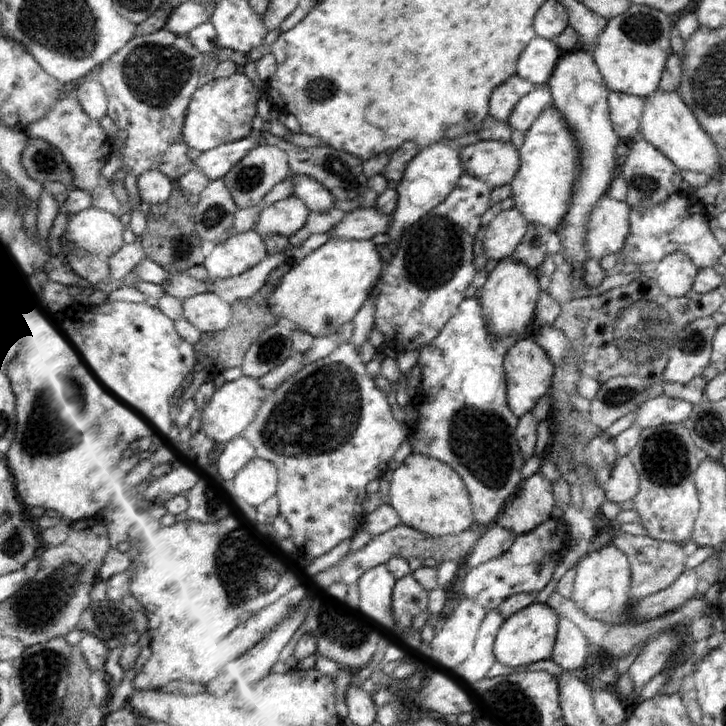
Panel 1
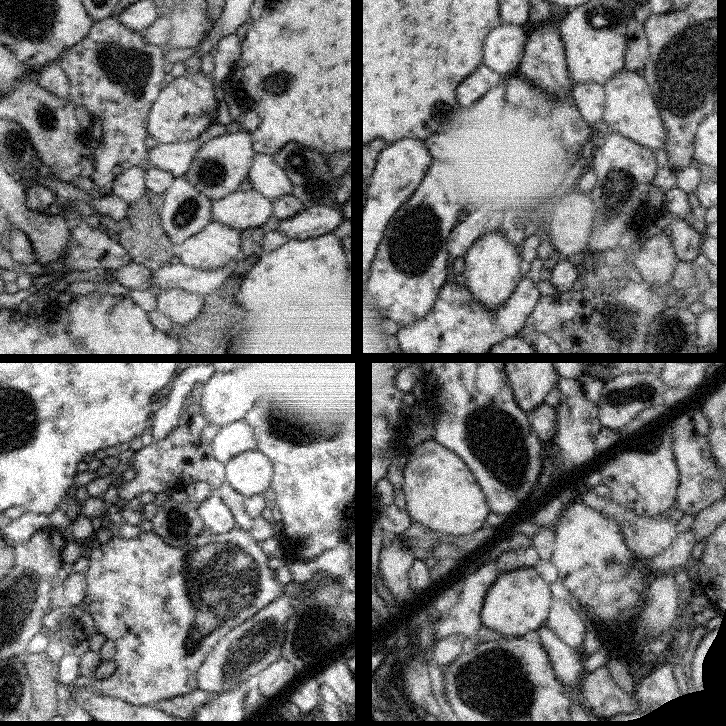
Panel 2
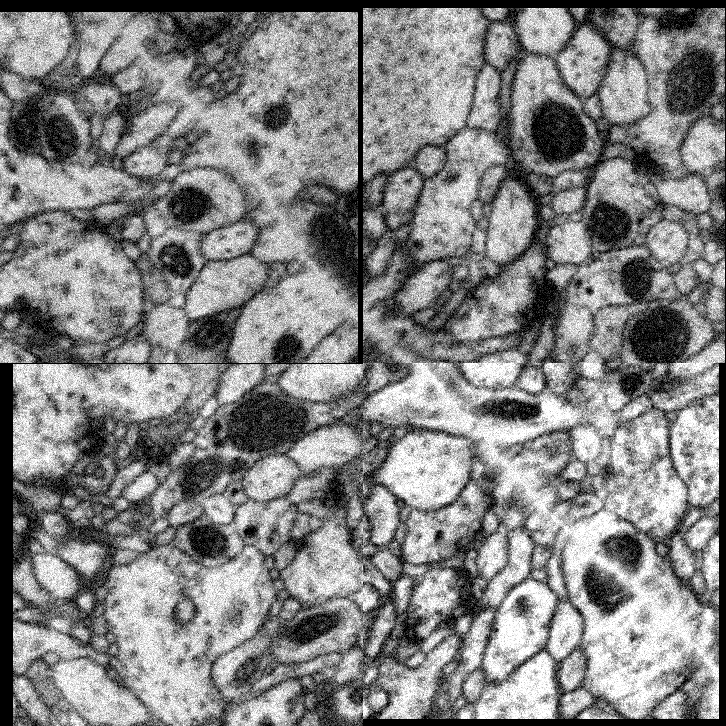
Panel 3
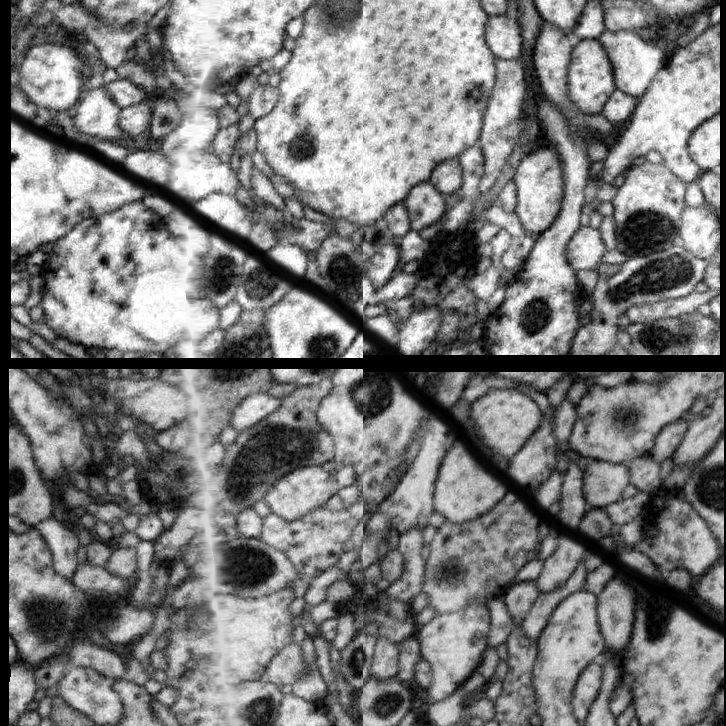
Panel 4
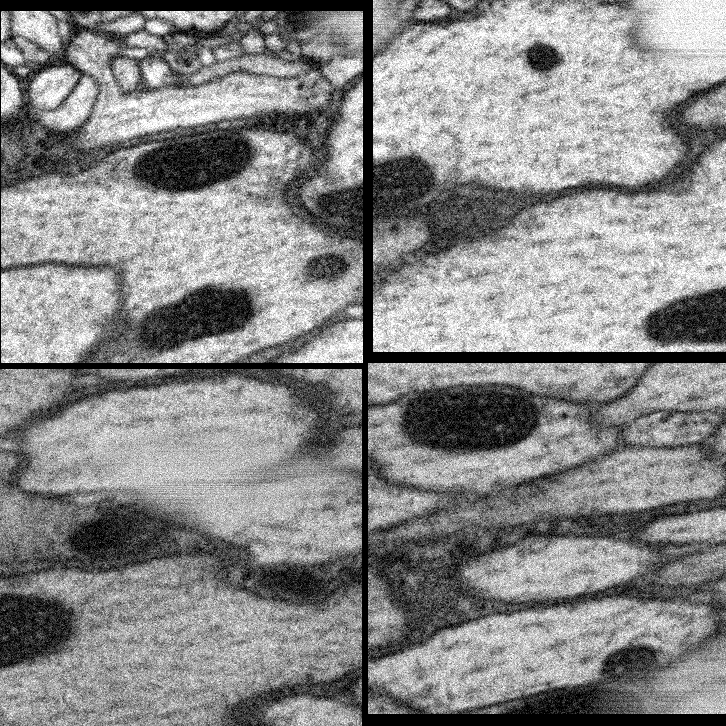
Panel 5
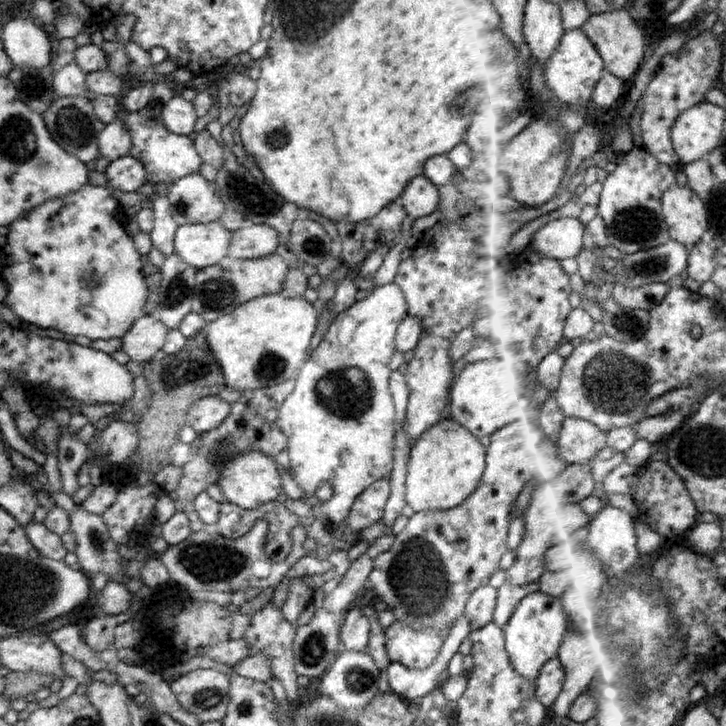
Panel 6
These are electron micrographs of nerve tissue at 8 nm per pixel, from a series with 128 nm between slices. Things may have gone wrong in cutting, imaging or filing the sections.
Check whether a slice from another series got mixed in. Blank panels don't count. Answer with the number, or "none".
5

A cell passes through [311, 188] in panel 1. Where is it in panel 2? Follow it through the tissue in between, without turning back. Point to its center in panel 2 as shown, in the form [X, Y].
[268, 178]

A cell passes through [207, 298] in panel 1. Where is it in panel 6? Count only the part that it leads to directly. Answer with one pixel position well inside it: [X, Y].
[150, 333]

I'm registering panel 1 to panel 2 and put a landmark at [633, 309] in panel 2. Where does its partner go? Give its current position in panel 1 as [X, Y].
[655, 316]

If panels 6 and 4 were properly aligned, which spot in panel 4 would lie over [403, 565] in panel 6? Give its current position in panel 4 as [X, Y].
[436, 573]

